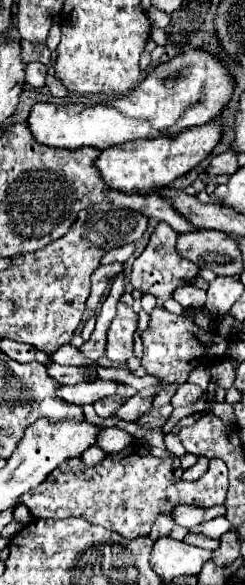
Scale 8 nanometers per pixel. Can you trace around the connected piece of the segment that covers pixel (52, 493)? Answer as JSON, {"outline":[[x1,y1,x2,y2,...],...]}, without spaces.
{"outline":[[132,442,128,448,116,454,108,454,94,468,86,468,78,458,60,464,56,472,50,472,38,488,24,494,20,502,38,518,84,518,90,524,104,526,122,534,124,538,136,538,148,534,158,514,170,514,180,504,198,508,212,508,224,504,228,488,228,470,224,460,212,458,202,478,186,482,176,478,170,458,156,458,142,442]]}

